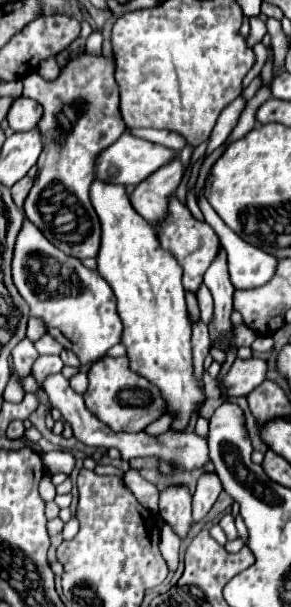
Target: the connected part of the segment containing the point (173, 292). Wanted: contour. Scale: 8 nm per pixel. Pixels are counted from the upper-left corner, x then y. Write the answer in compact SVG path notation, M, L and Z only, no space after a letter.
M95 178L89 194L103 230L97 270L117 296L117 312L125 326L121 342L127 346L129 366L161 388L169 402L169 412L177 414L171 428L181 432L187 426L195 404L205 400L205 392L193 378L191 322L187 320L181 266L173 254L161 248L155 226L145 222L145 218L133 210L129 192L123 184L107 184Z

